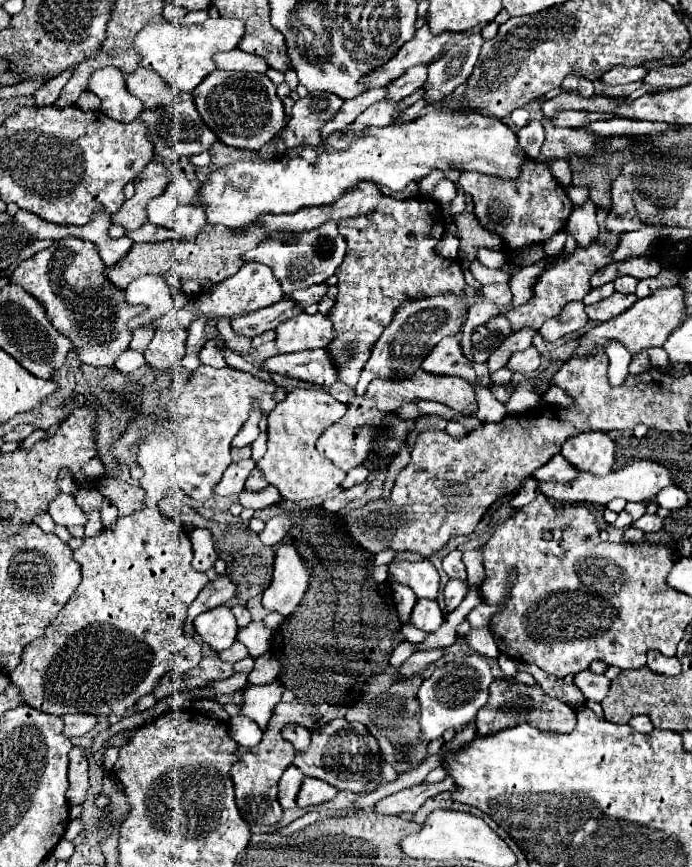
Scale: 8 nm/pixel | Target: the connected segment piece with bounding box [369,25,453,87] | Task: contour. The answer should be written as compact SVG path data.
M423 25L421 29L417 29L417 35L409 43L405 43L405 47L401 47L401 51L389 63L385 63L385 67L379 67L373 71L373 75L369 75L369 87L379 87L395 81L409 67L417 63L431 63L443 53L445 45L451 39L453 31L443 31L439 35L433 35L431 27Z

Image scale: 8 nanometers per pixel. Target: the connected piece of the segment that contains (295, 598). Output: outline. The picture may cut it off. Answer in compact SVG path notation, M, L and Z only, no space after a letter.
M289 541L275 549L273 581L263 593L263 607L281 615L291 615L309 589L309 569L297 547Z

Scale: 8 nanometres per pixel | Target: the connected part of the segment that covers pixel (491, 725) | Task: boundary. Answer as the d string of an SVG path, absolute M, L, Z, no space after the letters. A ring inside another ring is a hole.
M495 679L493 687L489 689L489 703L477 713L477 737L487 737L491 733L503 731L513 727L513 713L517 713L517 723L531 723L539 731L547 733L569 733L577 723L577 711L555 697L549 697L537 683L535 685L511 685L505 679Z

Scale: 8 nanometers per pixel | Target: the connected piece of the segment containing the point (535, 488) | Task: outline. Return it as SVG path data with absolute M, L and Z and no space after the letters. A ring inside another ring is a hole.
M529 477L529 479L525 481L525 485L523 485L523 487L517 491L517 495L513 497L511 505L513 505L515 509L521 509L521 507L525 507L527 503L531 503L539 493L541 493L541 491L539 491L539 481L537 481L535 477Z

